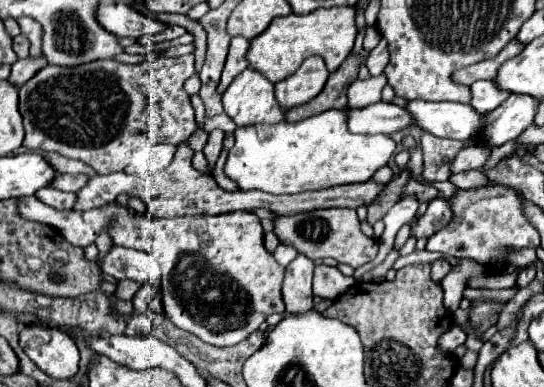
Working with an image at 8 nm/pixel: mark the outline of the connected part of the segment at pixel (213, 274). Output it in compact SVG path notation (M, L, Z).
M22 196L16 200L20 216L26 220L42 222L58 232L62 236L80 248L86 248L92 244L102 232L108 232L112 242L116 246L126 246L134 250L142 250L146 254L152 254L160 268L162 268L162 286L164 292L162 304L166 316L182 330L196 334L208 344L216 346L232 346L240 340L248 338L252 332L258 330L258 326L270 316L270 314L284 314L284 300L282 300L282 278L284 268L274 260L274 256L264 246L264 230L260 224L260 218L254 212L226 212L218 216L208 214L194 214L194 216L174 216L174 218L156 218L148 214L136 214L128 206L120 206L118 202L110 202L108 206L92 208L86 212L78 210L56 210L44 202L40 202L36 196Z

